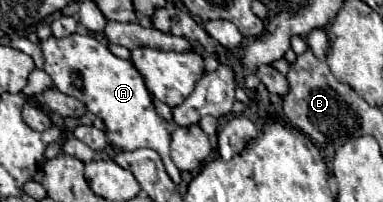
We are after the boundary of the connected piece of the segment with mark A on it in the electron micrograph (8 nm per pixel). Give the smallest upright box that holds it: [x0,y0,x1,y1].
[41,35,181,185]

